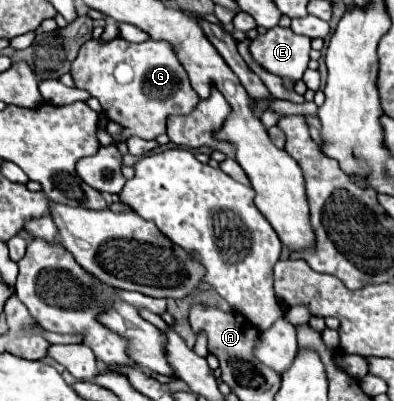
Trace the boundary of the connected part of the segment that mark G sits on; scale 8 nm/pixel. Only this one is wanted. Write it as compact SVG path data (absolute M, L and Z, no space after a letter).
M116 38L108 44L100 44L98 40L90 40L80 48L70 74L78 88L90 92L90 96L100 102L104 116L124 128L120 136L112 136L116 144L126 142L128 136L152 140L166 132L168 116L188 114L200 102L184 66L176 60L172 46L166 42L146 40L142 44L130 44Z

